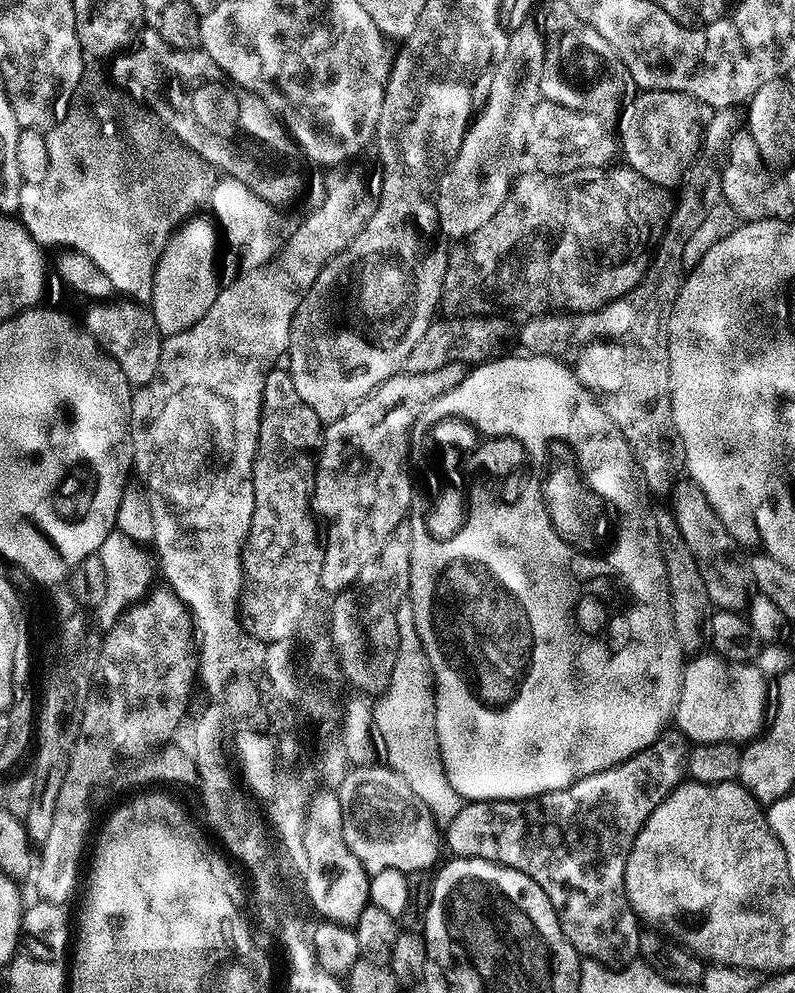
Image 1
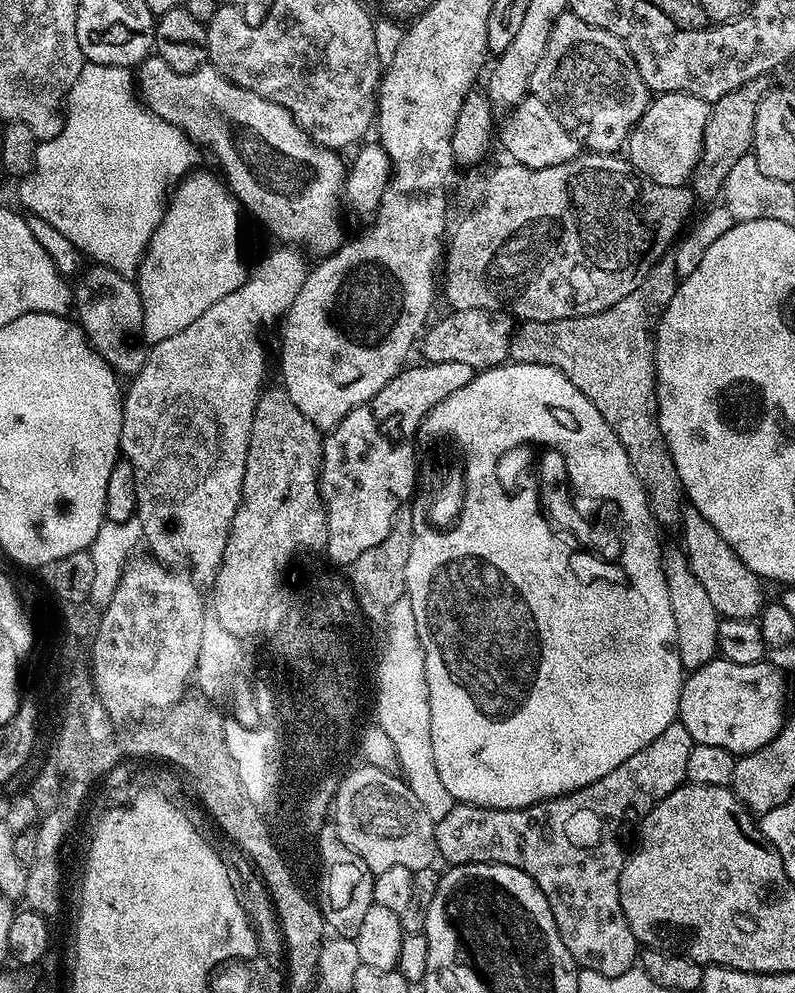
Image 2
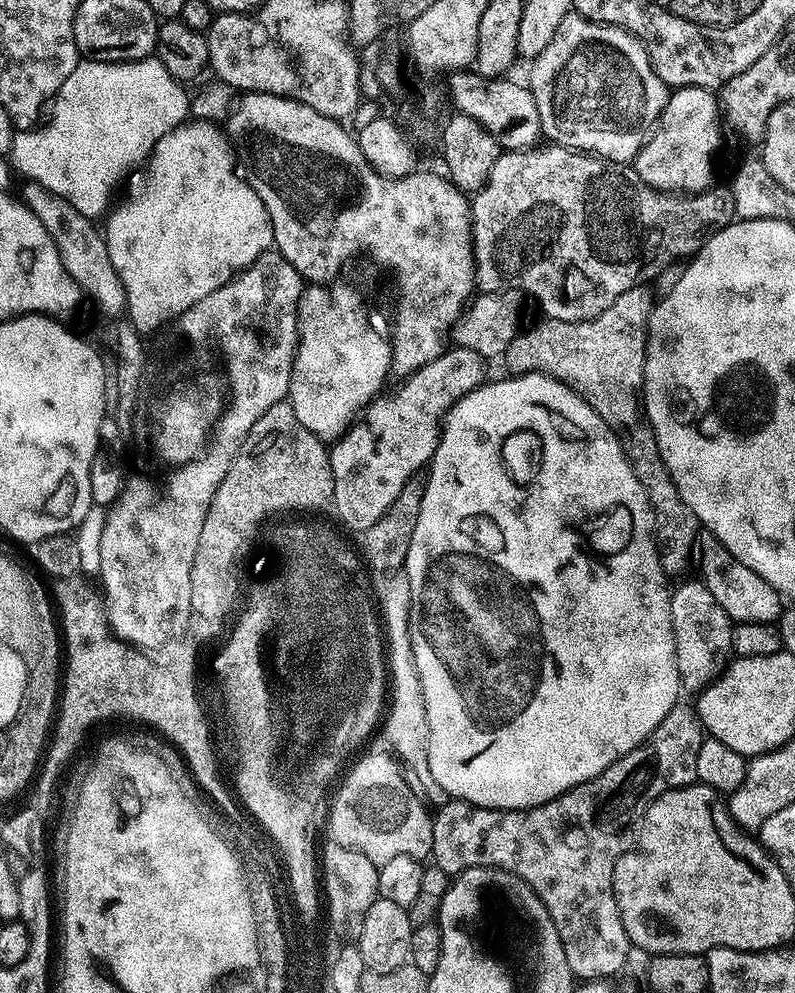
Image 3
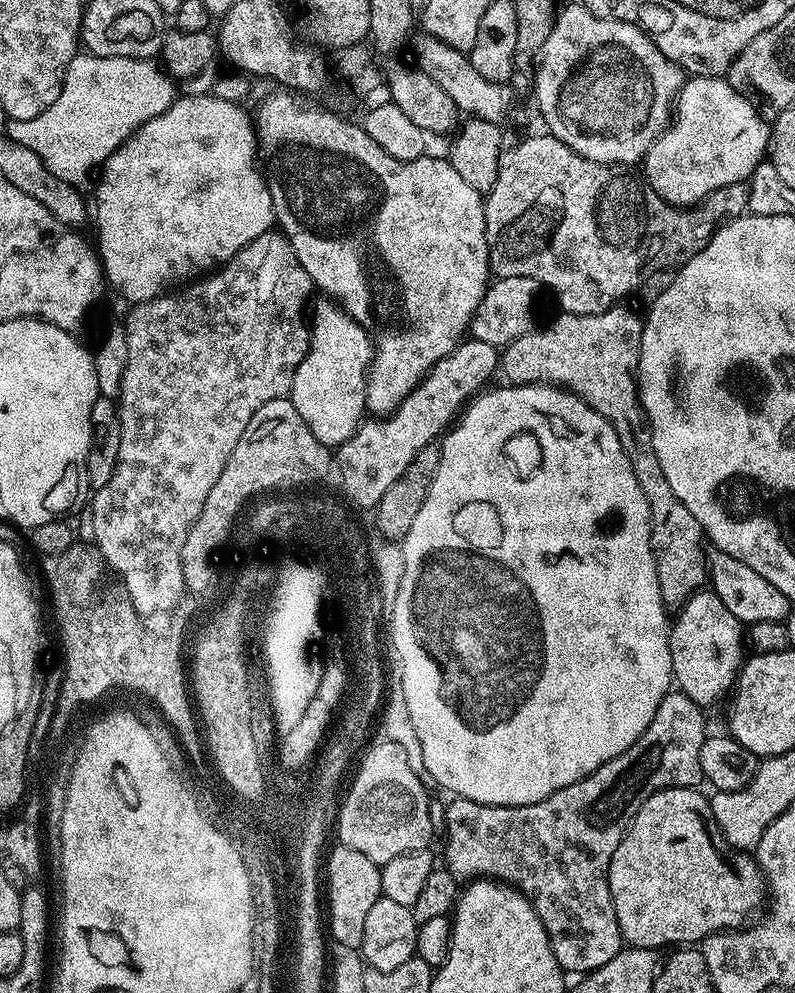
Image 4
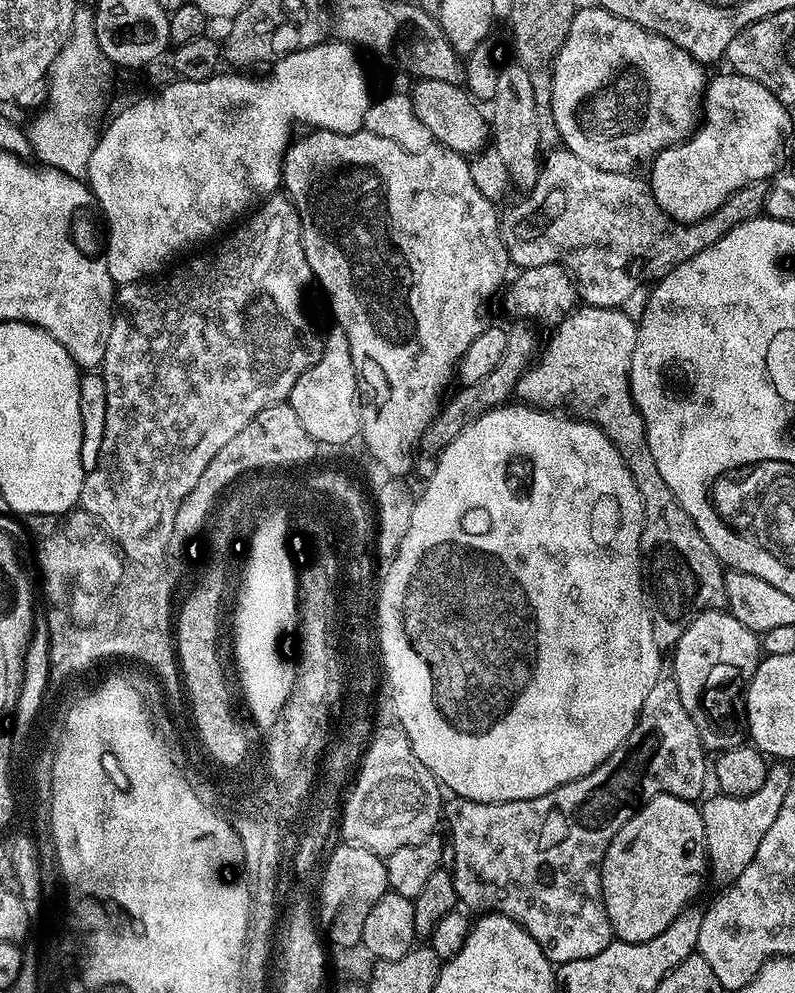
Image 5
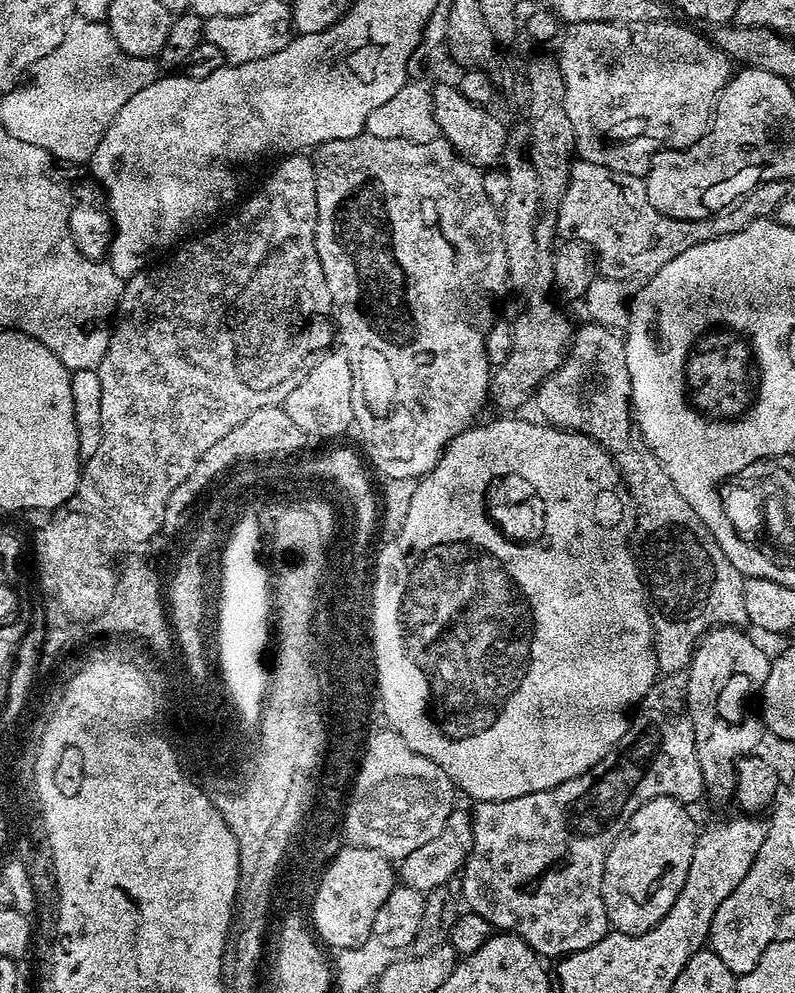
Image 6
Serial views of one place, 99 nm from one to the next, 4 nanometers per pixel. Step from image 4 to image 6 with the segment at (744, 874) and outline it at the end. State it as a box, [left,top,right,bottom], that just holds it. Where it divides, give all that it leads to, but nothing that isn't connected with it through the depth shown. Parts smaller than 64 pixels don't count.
[602,796,698,936]

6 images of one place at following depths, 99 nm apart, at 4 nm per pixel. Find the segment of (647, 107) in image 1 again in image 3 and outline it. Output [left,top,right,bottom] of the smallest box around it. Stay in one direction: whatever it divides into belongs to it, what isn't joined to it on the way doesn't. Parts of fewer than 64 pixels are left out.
[634,89,720,194]

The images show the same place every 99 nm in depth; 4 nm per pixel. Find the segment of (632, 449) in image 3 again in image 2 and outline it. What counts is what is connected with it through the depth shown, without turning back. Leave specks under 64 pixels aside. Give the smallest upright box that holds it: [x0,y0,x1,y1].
[509,254,686,530]

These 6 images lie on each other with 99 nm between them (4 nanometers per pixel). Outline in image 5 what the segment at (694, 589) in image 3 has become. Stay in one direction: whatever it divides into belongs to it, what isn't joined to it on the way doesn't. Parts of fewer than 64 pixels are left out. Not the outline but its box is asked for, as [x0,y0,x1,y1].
[671,610,762,716]

